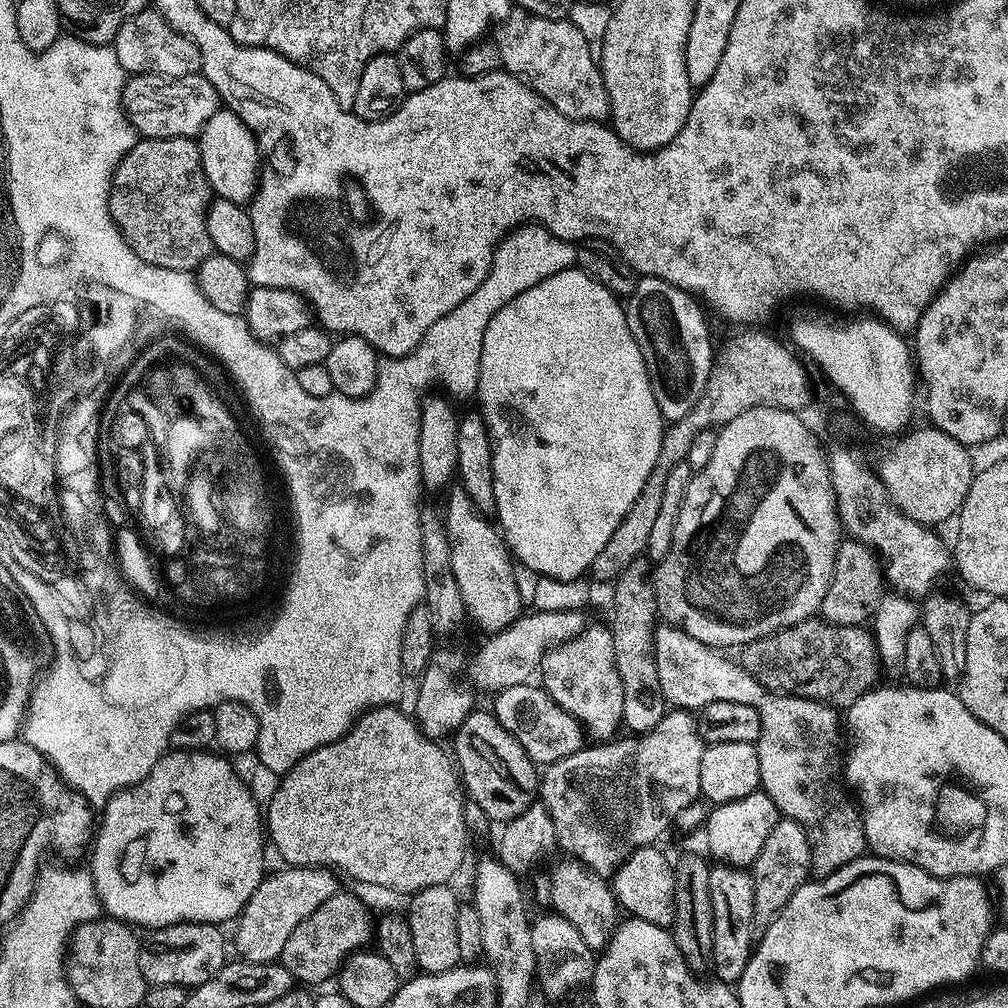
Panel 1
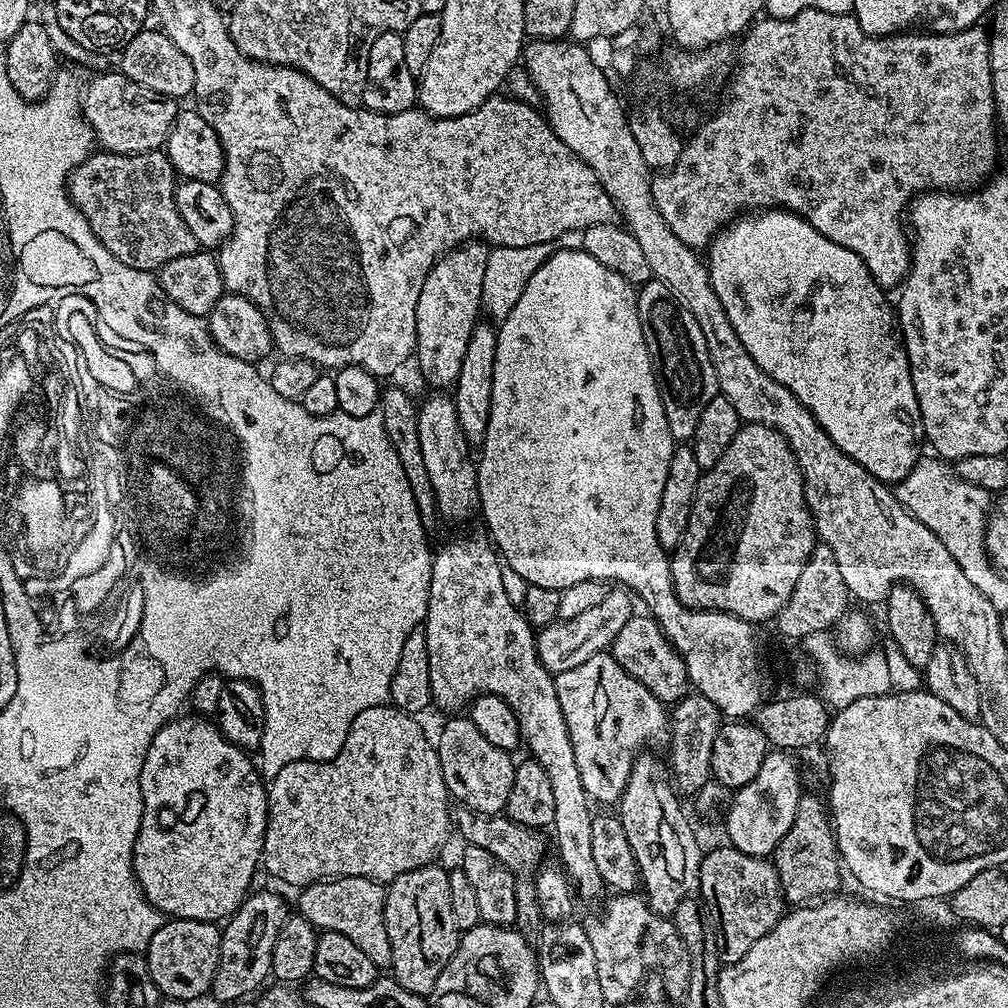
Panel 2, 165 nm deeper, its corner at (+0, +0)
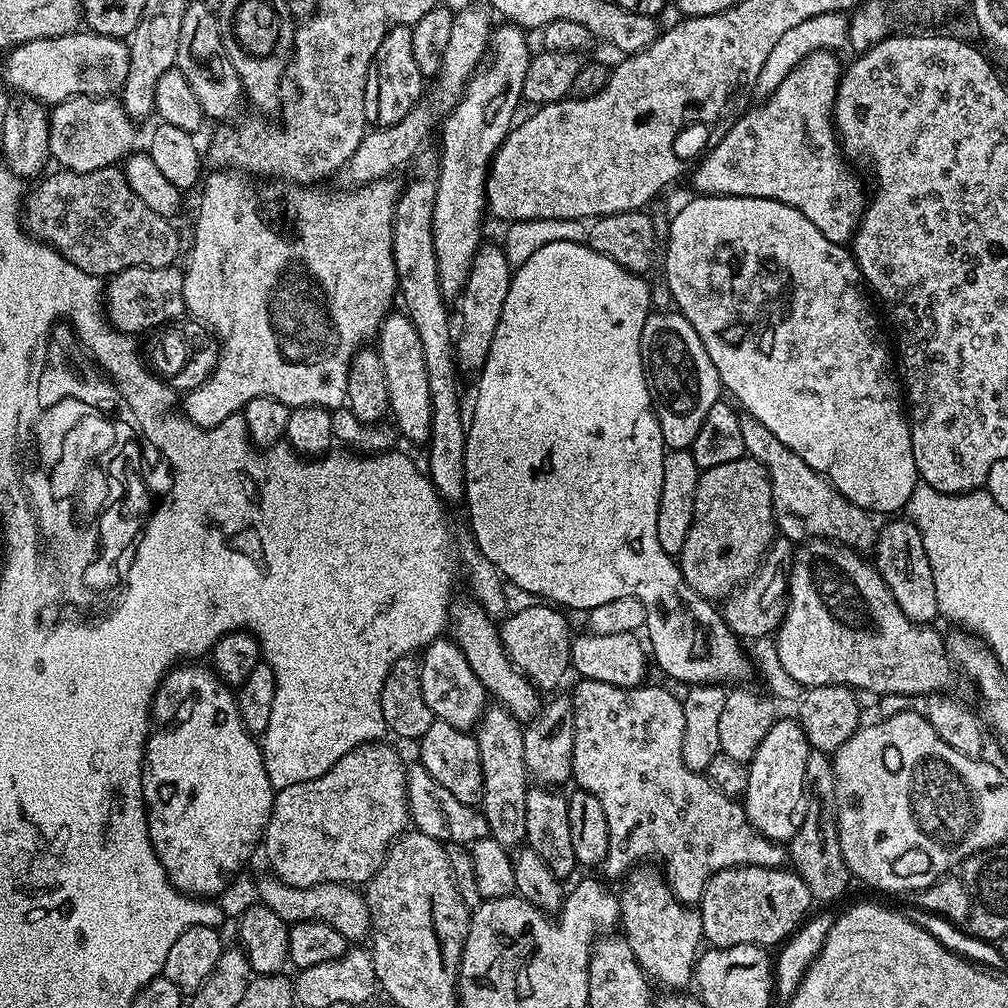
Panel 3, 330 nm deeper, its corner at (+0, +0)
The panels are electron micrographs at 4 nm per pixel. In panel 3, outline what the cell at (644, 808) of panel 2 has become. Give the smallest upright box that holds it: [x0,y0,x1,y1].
[619,866,704,990]

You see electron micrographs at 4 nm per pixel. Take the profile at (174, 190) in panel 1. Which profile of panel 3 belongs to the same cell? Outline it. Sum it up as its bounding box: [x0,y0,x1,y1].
[22,167,180,278]

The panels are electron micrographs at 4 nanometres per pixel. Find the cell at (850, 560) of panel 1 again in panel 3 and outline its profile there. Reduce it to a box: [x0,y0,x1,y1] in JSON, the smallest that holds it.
[722,542,793,642]

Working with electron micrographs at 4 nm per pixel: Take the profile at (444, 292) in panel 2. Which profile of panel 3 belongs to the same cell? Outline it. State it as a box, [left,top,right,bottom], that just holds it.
[432,22,533,302]

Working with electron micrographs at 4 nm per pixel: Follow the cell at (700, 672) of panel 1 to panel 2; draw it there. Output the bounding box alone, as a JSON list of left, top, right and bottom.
[610,614,690,706]

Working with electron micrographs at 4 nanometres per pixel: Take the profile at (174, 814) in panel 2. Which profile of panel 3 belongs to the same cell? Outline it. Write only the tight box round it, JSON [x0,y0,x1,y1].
[144,662,274,898]

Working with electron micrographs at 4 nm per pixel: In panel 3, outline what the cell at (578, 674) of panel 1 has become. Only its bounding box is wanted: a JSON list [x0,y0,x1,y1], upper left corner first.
[570,680,786,906]

